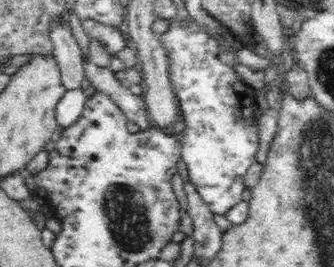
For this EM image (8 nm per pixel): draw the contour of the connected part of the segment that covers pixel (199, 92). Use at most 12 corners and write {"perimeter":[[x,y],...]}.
{"perimeter":[[173,19],[160,41],[181,159],[216,216],[260,144],[230,39]]}

